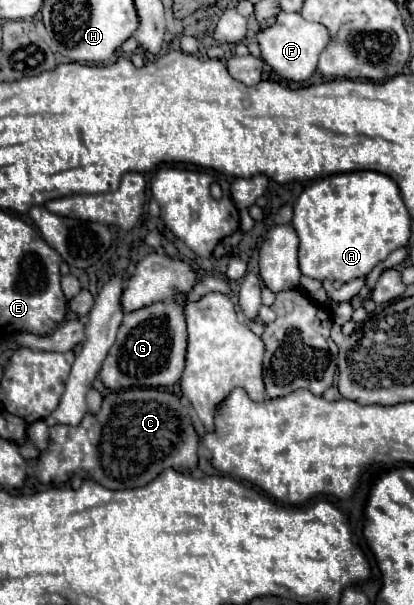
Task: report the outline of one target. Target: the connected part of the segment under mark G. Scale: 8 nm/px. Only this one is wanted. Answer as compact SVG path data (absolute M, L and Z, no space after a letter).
M160 301L126 313L116 343L106 355L100 379L108 389L124 387L172 387L180 381L186 355L186 323L176 301Z

